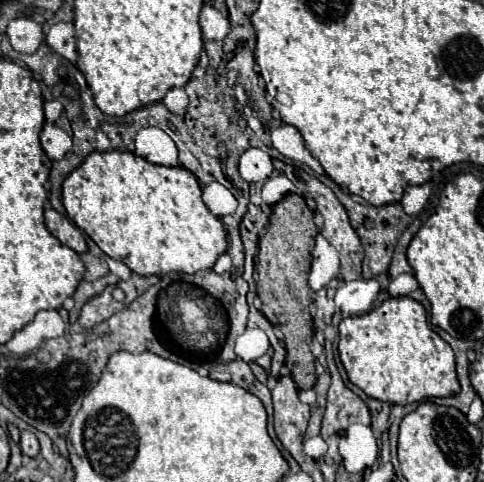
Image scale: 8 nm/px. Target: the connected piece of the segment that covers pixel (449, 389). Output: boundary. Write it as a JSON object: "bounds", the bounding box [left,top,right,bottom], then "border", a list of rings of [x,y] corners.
{"bounds":[340,296,460,404],"border":[[[410,296],[388,298],[378,308],[362,316],[350,316],[340,322],[340,360],[348,372],[348,378],[360,386],[370,398],[392,402],[392,404],[412,404],[424,398],[444,398],[460,392],[456,378],[454,352],[446,340],[442,340],[434,330],[428,328],[426,310],[420,302]]]}

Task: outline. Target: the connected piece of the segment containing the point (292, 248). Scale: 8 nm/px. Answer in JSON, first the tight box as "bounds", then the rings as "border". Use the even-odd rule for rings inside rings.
{"bounds":[256,194,318,390],"border":[[[288,194],[282,198],[270,216],[270,226],[260,238],[258,256],[256,256],[256,286],[258,296],[262,300],[264,316],[278,326],[286,342],[286,366],[292,372],[292,378],[300,390],[308,390],[316,382],[316,368],[314,356],[310,352],[312,344],[312,318],[310,318],[310,286],[308,286],[308,272],[310,272],[310,252],[314,248],[318,228],[314,224],[314,212],[306,206],[300,194]]]}

